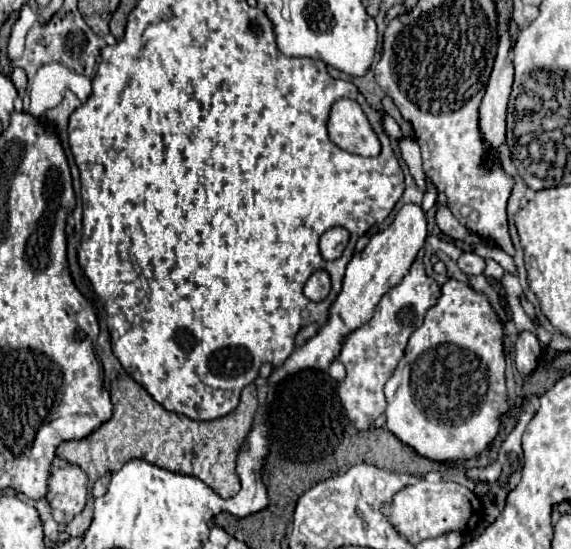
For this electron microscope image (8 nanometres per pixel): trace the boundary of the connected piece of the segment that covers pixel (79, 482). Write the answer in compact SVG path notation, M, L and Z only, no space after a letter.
M79 466L55 470L49 478L47 498L53 510L53 518L59 524L69 524L85 506L87 474Z

